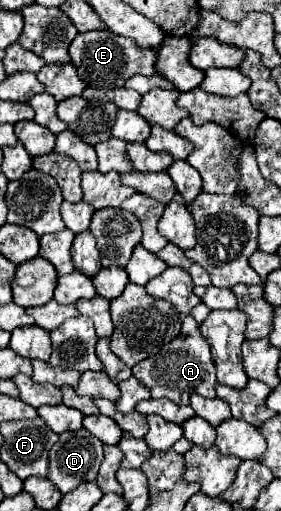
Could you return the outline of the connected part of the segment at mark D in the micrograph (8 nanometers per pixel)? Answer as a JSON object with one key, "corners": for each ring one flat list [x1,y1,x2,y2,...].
{"corners":[[86,428,60,434,50,452,48,478,62,494,96,478,102,464,102,442]]}

